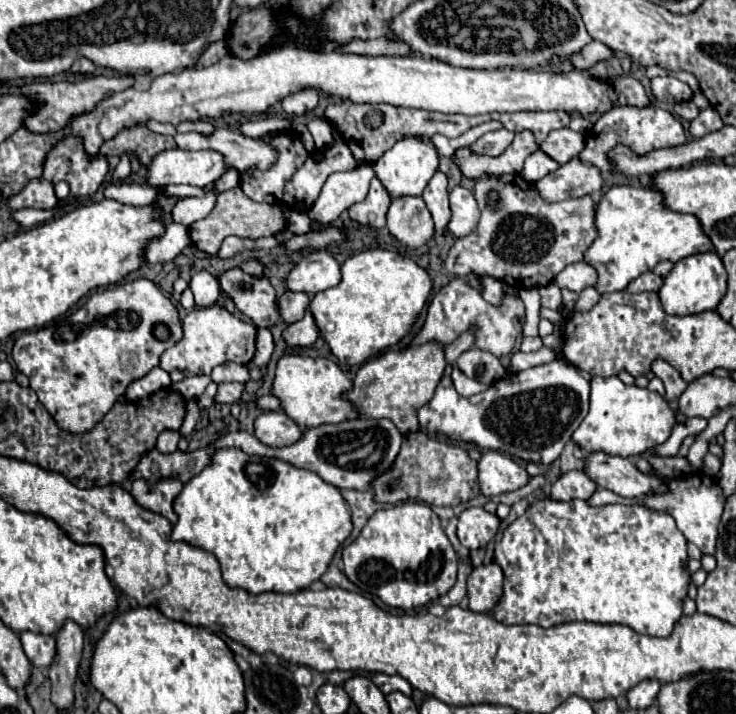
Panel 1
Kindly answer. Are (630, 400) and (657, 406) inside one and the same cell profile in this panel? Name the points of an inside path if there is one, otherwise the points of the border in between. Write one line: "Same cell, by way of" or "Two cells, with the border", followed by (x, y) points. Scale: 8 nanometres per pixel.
Same cell, by way of (644, 408)

